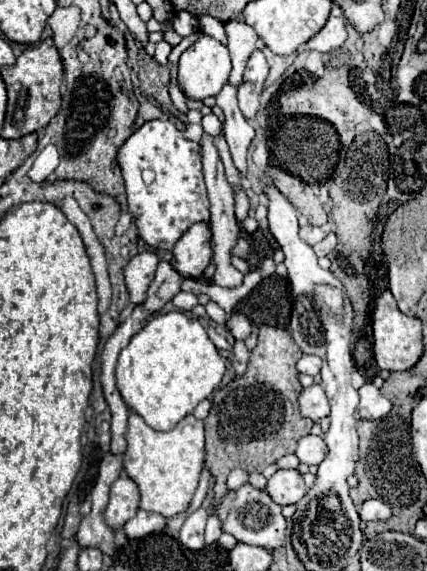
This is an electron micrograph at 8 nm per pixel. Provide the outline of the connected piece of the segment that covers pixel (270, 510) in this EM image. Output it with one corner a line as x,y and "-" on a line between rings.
246,483
244,487
240,487
238,491
230,491
222,505
214,509
214,513
220,517
222,521
222,531
234,535
240,543
246,545
256,545
256,547
264,547
268,551
280,549
284,545
284,537
286,537
286,519
282,517
280,505
276,505
270,495
266,491
254,489
250,483

